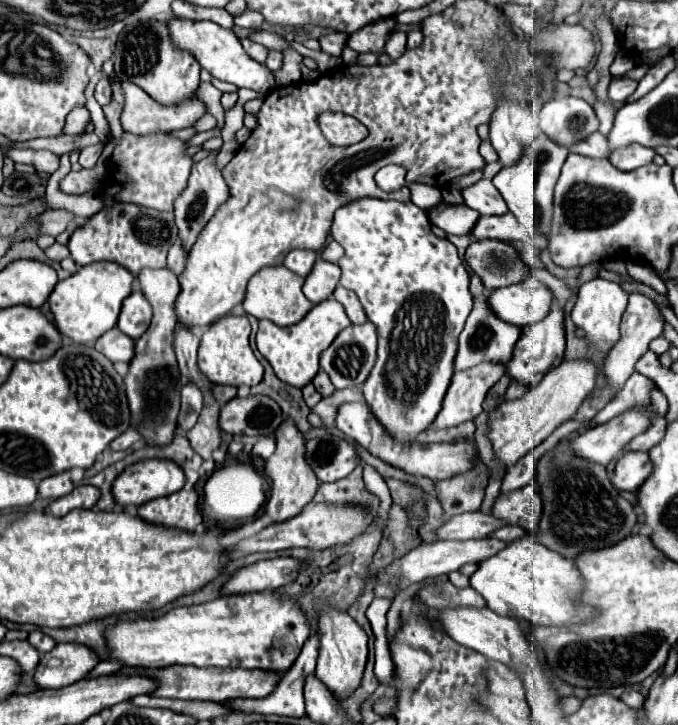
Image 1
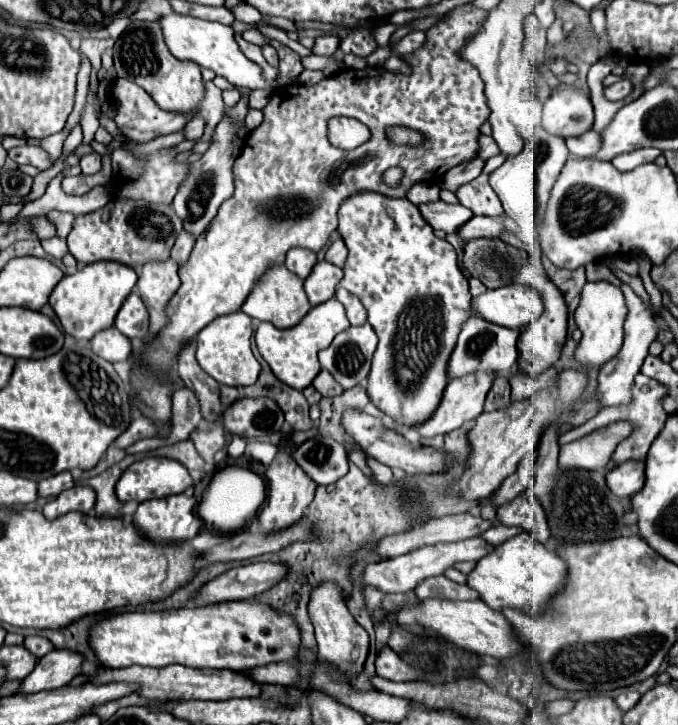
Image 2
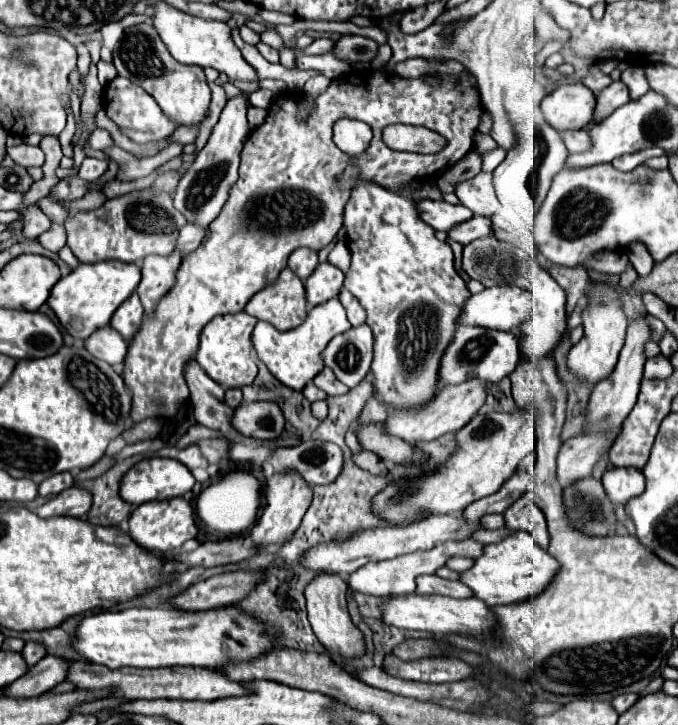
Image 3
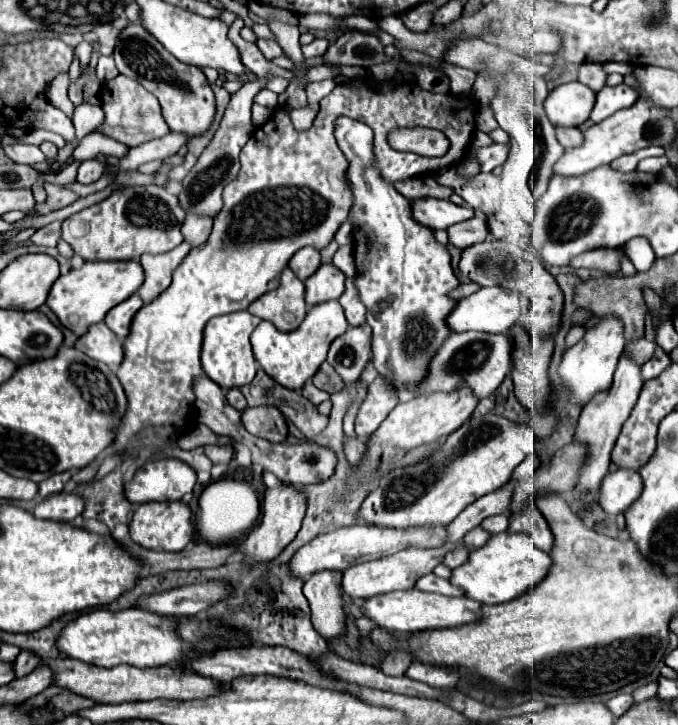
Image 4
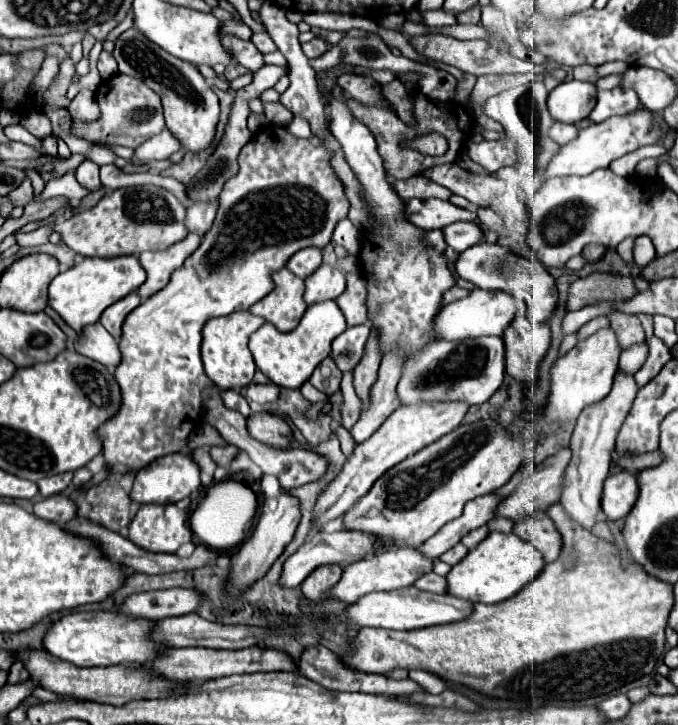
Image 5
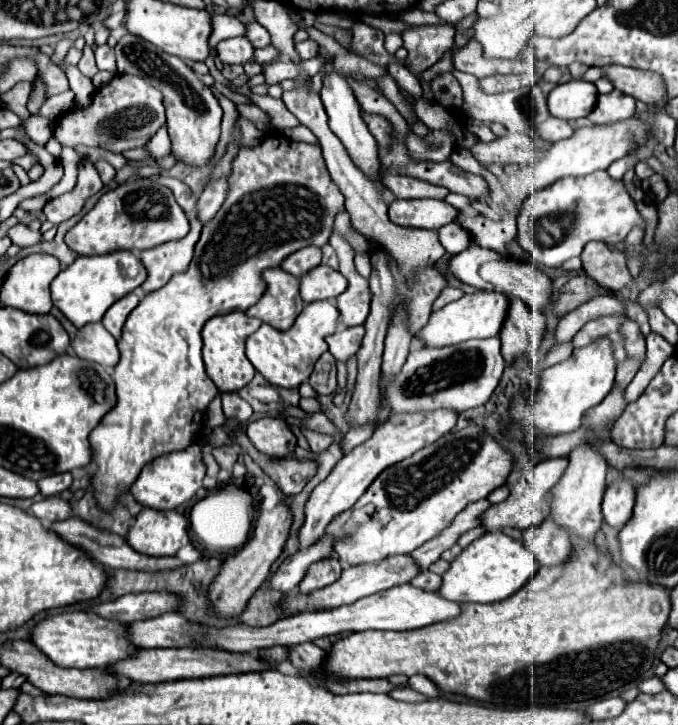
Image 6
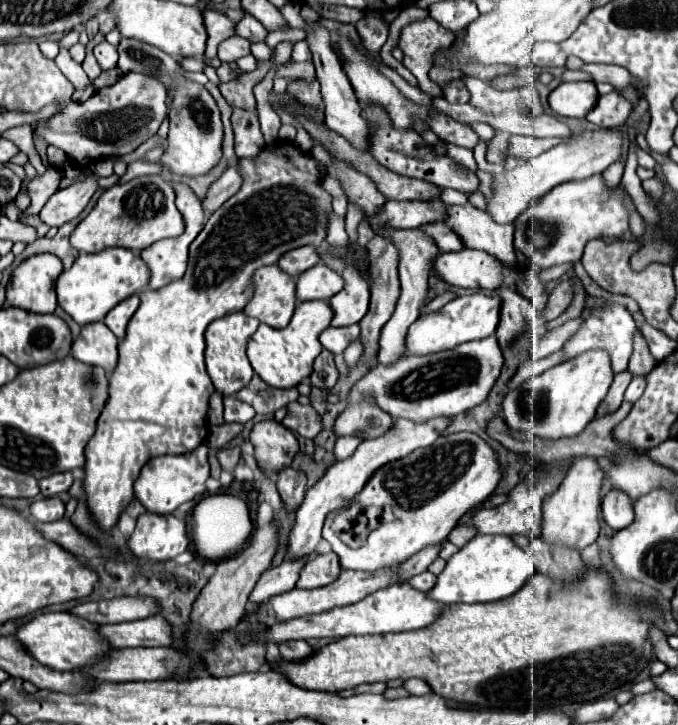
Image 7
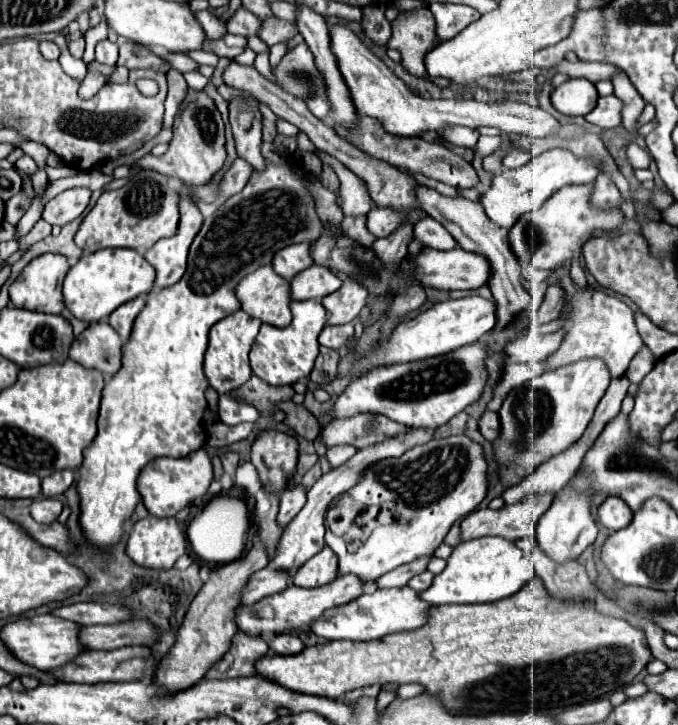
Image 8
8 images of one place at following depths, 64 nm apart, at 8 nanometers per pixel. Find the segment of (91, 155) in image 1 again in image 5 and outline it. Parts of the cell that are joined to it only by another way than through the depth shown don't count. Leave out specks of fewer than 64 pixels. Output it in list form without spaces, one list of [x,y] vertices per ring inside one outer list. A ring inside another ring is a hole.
[[[84,160],[78,168],[76,168],[76,180],[80,182],[82,188],[86,188],[88,192],[96,192],[102,182],[100,182],[100,176],[98,176],[98,166],[90,160]]]

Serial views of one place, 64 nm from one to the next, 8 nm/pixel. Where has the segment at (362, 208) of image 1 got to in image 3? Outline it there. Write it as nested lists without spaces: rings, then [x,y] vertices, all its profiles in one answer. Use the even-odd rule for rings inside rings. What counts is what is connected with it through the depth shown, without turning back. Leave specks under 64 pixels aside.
[[[356,178],[350,202],[344,208],[344,226],[348,228],[348,246],[352,252],[352,266],[344,286],[364,306],[368,314],[366,324],[374,332],[374,390],[378,398],[392,408],[420,406],[438,390],[438,362],[454,336],[456,320],[470,294],[464,280],[454,270],[452,248],[448,242],[440,242],[434,236],[434,228],[418,218],[412,198],[370,180]]]

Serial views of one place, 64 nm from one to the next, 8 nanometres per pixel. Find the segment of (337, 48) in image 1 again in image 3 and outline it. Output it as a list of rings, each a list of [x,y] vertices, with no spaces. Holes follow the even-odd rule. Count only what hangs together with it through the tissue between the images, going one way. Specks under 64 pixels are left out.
[[[318,38],[318,40],[314,40],[308,48],[304,48],[304,54],[326,54],[326,52],[332,50],[332,46],[334,46],[332,40],[328,40],[328,38]]]

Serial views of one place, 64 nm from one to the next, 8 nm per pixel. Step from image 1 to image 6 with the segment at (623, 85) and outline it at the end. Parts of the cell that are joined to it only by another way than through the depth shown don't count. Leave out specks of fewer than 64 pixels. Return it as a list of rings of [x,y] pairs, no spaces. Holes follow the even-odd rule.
[[[612,90],[610,94],[598,96],[598,102],[594,110],[588,114],[588,118],[594,124],[614,124],[614,122],[632,118],[634,110],[636,110],[636,100],[632,96]]]

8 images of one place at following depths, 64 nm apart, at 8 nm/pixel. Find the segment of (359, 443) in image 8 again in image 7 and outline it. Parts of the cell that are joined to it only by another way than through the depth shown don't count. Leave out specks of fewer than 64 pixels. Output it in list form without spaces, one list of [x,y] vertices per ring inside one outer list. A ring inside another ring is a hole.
[[[356,404],[346,408],[334,422],[334,434],[338,438],[344,436],[360,436],[362,440],[370,440],[370,438],[378,438],[382,436],[386,430],[390,430],[394,424],[394,420],[382,412],[380,408],[376,408],[374,404]]]

